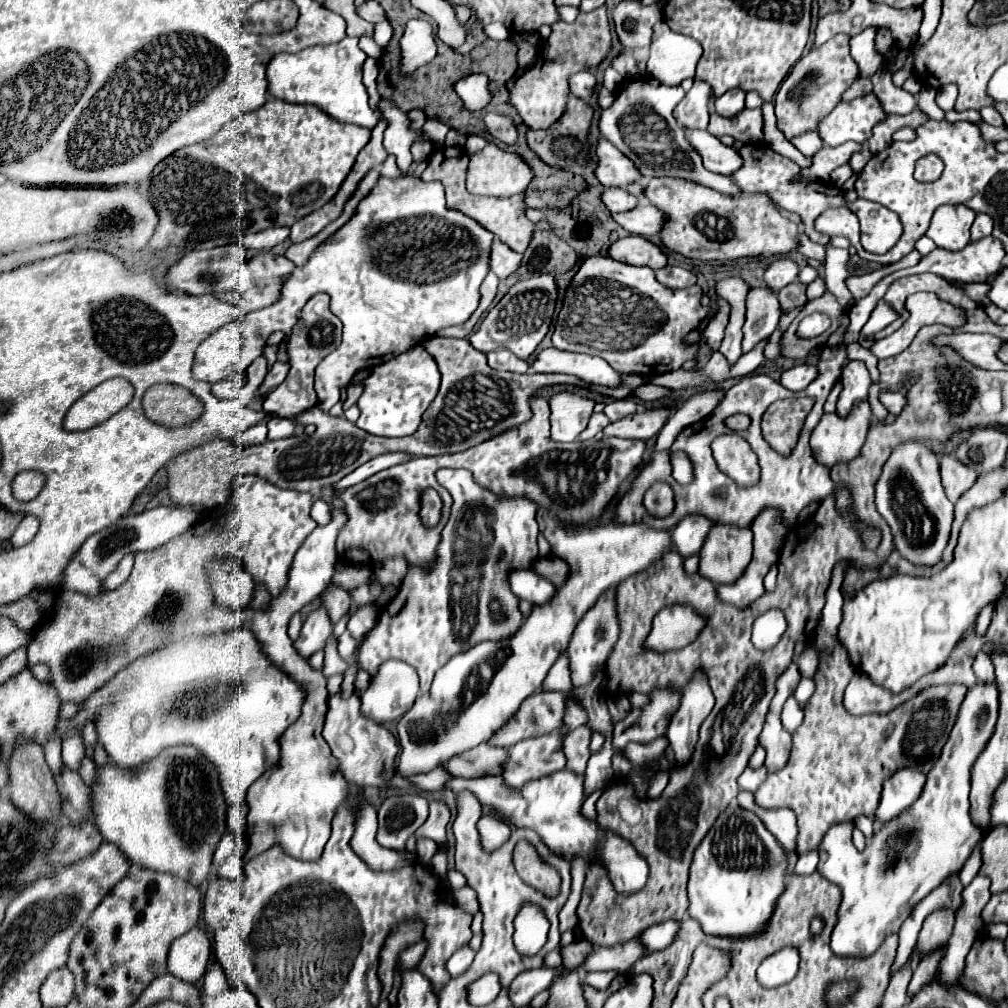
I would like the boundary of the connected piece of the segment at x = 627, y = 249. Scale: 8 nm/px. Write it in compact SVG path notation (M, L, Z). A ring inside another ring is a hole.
M627 236L627 238L617 240L609 248L609 256L619 262L649 266L653 270L665 268L667 264L667 254L657 244L653 244L651 240L643 236Z

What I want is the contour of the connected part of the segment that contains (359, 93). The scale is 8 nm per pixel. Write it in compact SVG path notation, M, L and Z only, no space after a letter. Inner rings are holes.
M343 38L337 44L273 56L267 68L269 94L291 104L313 104L339 122L373 130L381 114L369 106L369 96L361 82L361 66L367 56L357 44L359 38Z

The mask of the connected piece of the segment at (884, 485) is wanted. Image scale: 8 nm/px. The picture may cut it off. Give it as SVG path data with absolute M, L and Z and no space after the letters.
M923 442L899 444L883 466L875 490L877 512L891 526L895 548L915 566L933 566L949 542L953 524L953 502L943 492L939 476L939 456Z

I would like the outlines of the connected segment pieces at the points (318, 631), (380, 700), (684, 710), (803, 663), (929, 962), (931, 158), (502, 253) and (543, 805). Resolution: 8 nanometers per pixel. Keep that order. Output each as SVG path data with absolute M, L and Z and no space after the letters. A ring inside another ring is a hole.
M317 608L307 616L301 628L301 636L299 640L295 640L293 646L303 658L309 658L313 652L325 648L331 632L333 632L333 622L329 618L329 612L325 608Z
M387 660L385 664L381 664L377 676L371 678L369 688L361 694L361 712L363 716L371 718L377 724L391 722L401 718L415 704L417 696L419 696L419 676L415 668L399 660Z
M697 672L697 676L689 682L689 688L685 688L681 696L681 704L675 716L671 718L671 724L667 730L667 740L675 752L675 762L679 766L689 764L697 742L697 730L703 718L711 712L713 704L715 700L713 700L711 688L705 676Z
M807 644L805 652L797 658L797 666L801 668L801 674L803 674L805 678L813 678L813 676L815 676L817 666L819 666L819 656L817 656L813 644Z
M941 946L939 950L927 954L927 956L917 964L917 968L915 968L915 972L913 972L913 978L911 978L911 982L909 982L909 996L913 996L925 982L929 982L929 980L933 978L933 972L935 972L935 968L939 966L939 960L945 956L945 952L947 952L947 946Z
M929 154L917 161L914 178L920 182L933 182L941 176L943 169L942 160L935 154Z
M495 238L493 256L491 256L491 272L495 272L499 276L499 280L505 280L519 270L521 258L523 258L521 254L513 252L507 244L503 244L499 238Z
M563 770L555 772L553 776L543 776L541 780L527 782L517 790L505 786L501 776L483 776L473 780L453 778L447 786L453 792L469 790L471 794L477 796L477 800L481 800L481 804L493 806L497 812L501 812L501 816L511 820L513 826L535 830L553 854L565 860L583 858L589 864L601 864L607 870L607 878L617 894L625 896L635 894L647 882L649 866L645 858L635 850L635 846L611 830L601 830L597 822L583 816L581 806L587 800L583 790L583 776L575 774L573 770Z

